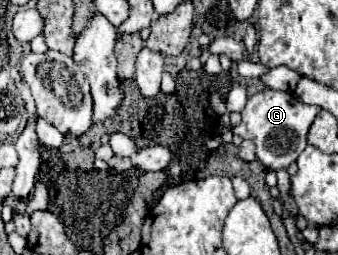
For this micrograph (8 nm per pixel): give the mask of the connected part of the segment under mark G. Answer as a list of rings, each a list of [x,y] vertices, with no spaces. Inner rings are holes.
[[[272,88],[260,90],[248,98],[246,108],[242,110],[242,122],[238,125],[219,125],[218,134],[231,130],[235,135],[248,138],[256,144],[258,160],[270,170],[286,170],[306,146],[306,134],[312,120],[320,112],[318,106],[304,104],[288,92],[278,92]]]

